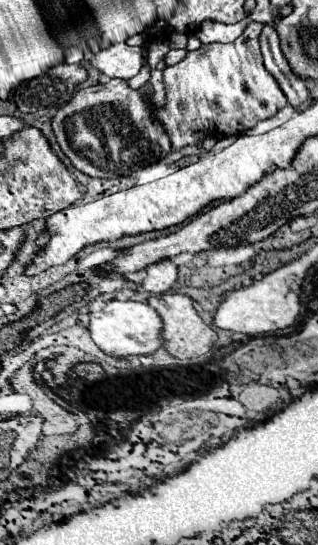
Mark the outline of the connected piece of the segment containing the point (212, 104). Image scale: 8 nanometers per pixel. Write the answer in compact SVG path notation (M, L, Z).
M250 22L240 38L236 38L230 44L202 44L198 50L188 52L188 56L164 70L164 90L166 90L166 102L164 106L156 106L152 96L154 92L144 92L144 100L152 106L152 116L156 122L160 122L166 130L166 134L172 140L172 150L182 150L186 146L198 146L202 148L202 142L210 136L218 136L218 130L222 130L222 138L242 134L250 128L254 128L258 122L268 120L276 116L278 110L282 110L288 100L282 92L278 80L266 70L262 50L260 50L260 34L264 24Z

